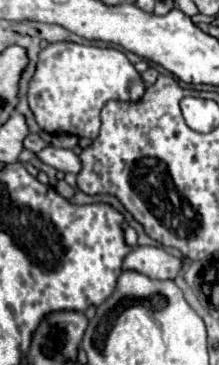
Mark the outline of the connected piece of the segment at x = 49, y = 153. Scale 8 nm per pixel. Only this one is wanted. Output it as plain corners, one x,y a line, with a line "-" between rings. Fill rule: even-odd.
44,147
40,153
36,153
40,161
48,163
50,167
64,171
64,173
80,173
80,157
70,151
70,149
54,149
54,147

